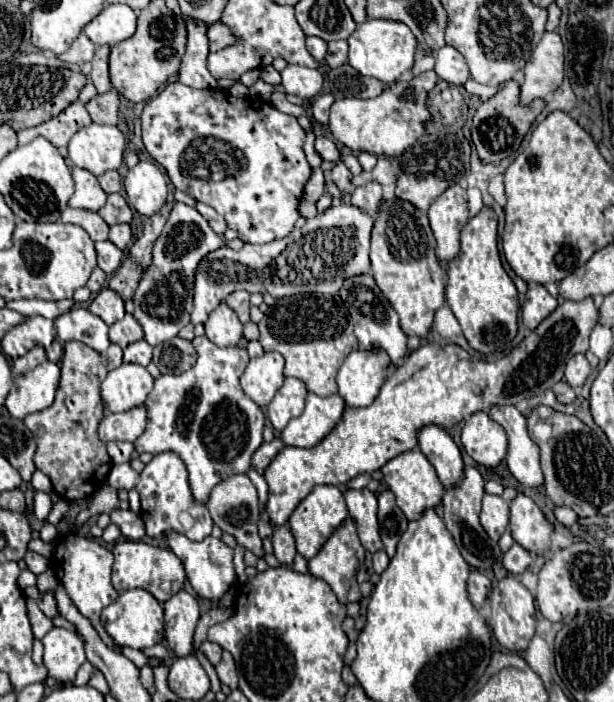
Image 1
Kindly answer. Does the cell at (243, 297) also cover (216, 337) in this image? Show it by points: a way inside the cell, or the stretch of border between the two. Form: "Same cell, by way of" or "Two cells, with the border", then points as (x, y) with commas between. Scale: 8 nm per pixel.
Two cells, with the border (225, 301), (230, 308), (235, 310), (235, 315), (238, 315), (243, 325)

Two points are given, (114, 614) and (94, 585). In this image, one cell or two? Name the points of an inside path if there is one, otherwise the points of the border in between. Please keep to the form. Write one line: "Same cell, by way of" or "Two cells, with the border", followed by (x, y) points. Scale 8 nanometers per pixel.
Two cells, with the border (119, 593), (116, 601), (102, 610), (100, 618), (102, 626), (120, 648)

